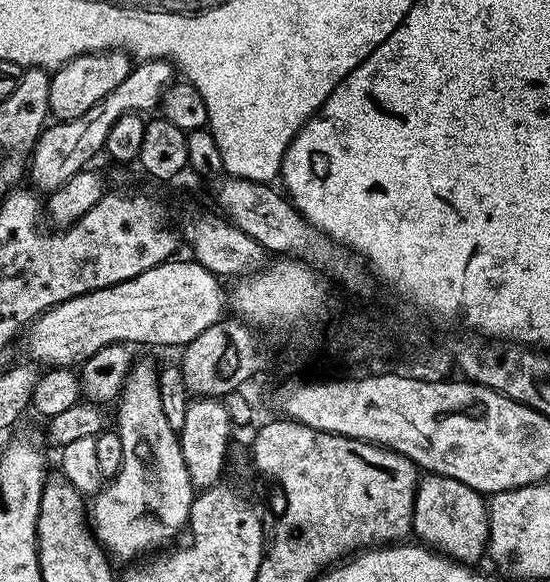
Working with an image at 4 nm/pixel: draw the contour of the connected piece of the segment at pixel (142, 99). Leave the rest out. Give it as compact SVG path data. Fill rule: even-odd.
M142 61L130 68L127 79L115 87L102 101L95 103L91 111L79 115L79 119L46 124L39 135L27 165L27 181L34 190L48 195L63 187L71 175L92 166L93 160L104 150L107 135L117 120L128 113L148 114L148 109L156 110L167 87L175 80L175 70L167 61ZM42 189L42 190L41 190Z

